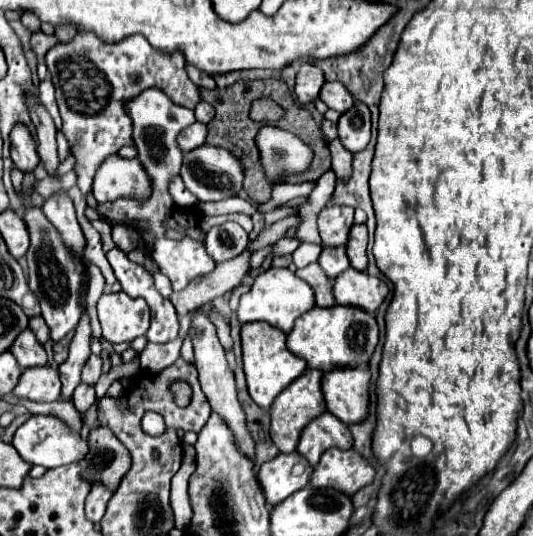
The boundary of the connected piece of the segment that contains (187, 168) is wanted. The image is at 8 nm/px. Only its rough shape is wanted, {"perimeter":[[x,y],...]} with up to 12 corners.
{"perimeter":[[209,144],[183,154],[181,178],[199,202],[243,188],[239,160]]}

